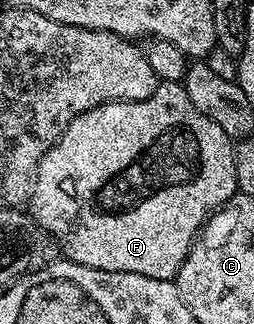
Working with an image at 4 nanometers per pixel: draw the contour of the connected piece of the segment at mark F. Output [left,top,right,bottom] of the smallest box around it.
[28,82,238,282]

